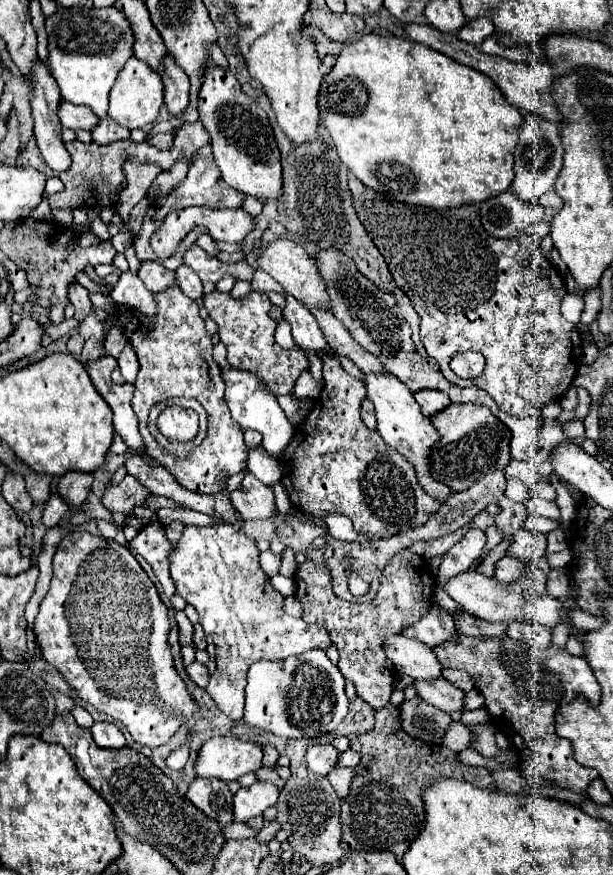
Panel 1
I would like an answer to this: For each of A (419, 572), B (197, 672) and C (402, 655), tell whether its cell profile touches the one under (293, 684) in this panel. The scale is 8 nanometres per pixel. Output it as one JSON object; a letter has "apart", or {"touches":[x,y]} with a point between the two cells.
{"A":{"touches":[341,673]},"B":"apart","C":"apart"}

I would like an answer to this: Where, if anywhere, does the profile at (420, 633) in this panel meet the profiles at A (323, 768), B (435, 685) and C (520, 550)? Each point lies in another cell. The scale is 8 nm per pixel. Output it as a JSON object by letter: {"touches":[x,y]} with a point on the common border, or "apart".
{"A":"apart","B":"apart","C":"apart"}

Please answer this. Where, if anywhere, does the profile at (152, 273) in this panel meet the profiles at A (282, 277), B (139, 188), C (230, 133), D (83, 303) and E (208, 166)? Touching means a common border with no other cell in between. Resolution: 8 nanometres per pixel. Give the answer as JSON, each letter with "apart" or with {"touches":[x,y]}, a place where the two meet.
{"A":"apart","B":"apart","C":"apart","D":"apart","E":{"touches":[159,263]}}

